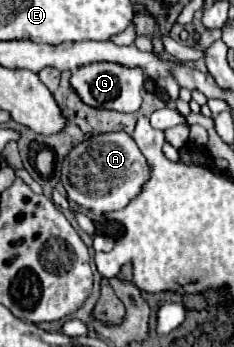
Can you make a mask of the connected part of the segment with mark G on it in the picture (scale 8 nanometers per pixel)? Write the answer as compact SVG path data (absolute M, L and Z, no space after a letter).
M90 63L82 65L72 73L72 87L78 91L80 99L90 107L114 109L122 113L132 113L140 109L142 103L142 87L144 87L144 71L140 67L124 67L120 63Z

